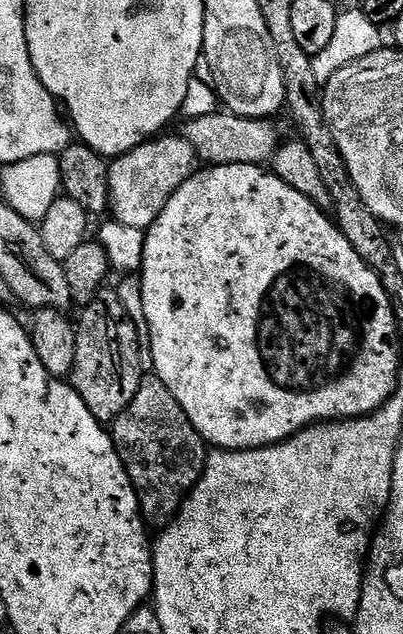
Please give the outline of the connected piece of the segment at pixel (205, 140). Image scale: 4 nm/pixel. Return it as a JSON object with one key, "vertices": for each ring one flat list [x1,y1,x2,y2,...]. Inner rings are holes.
{"vertices":[[218,109,211,116,188,120,184,124,183,138,195,149,198,160,205,165,265,165,272,160,273,152,279,146,279,138,271,124,269,119,248,119]]}

